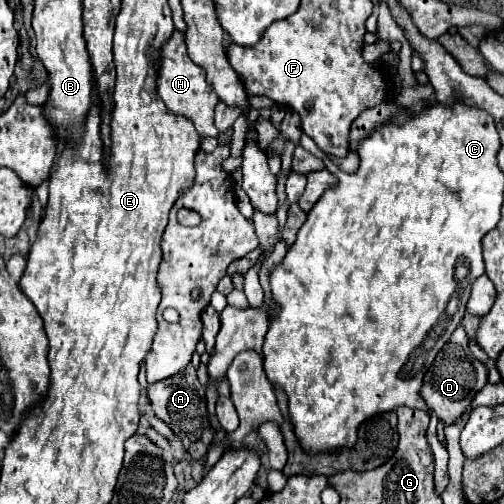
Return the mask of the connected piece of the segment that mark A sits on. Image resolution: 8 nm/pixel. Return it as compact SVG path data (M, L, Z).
M188 365L184 371L178 375L172 375L170 379L158 381L154 385L148 385L146 389L148 401L152 405L152 411L158 419L162 419L174 433L180 435L186 451L194 459L204 459L210 443L212 443L212 427L208 423L208 413L206 413L206 397L204 397L204 387L200 385L196 377L196 367Z

